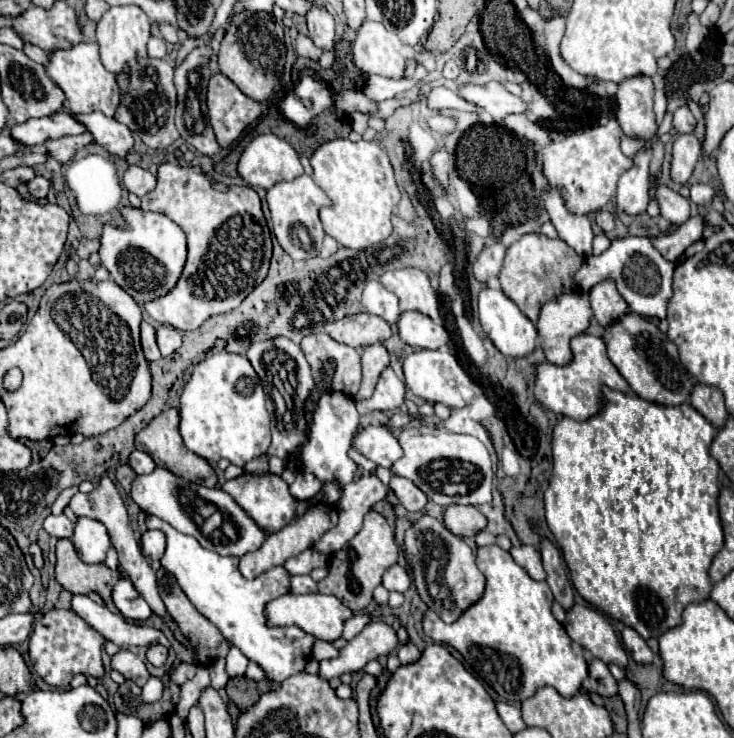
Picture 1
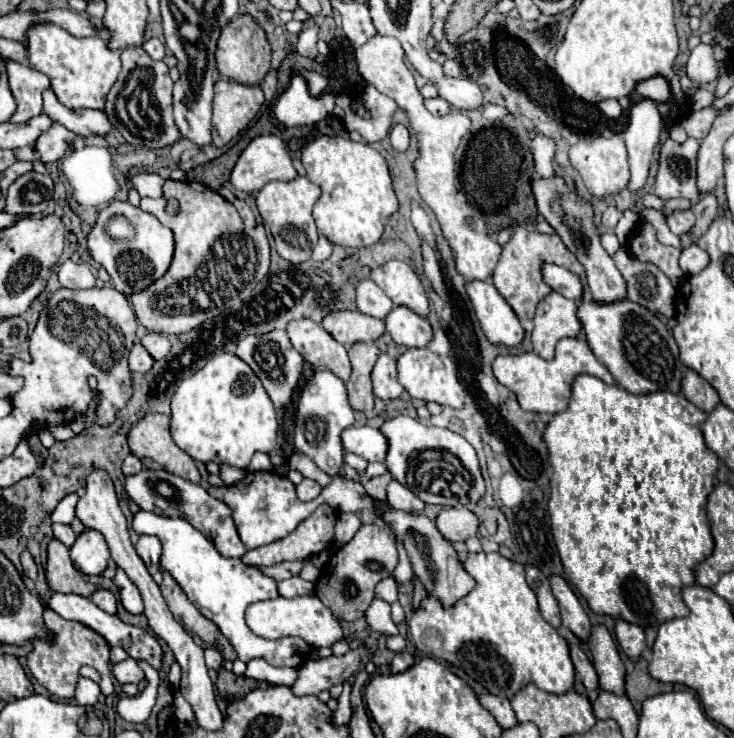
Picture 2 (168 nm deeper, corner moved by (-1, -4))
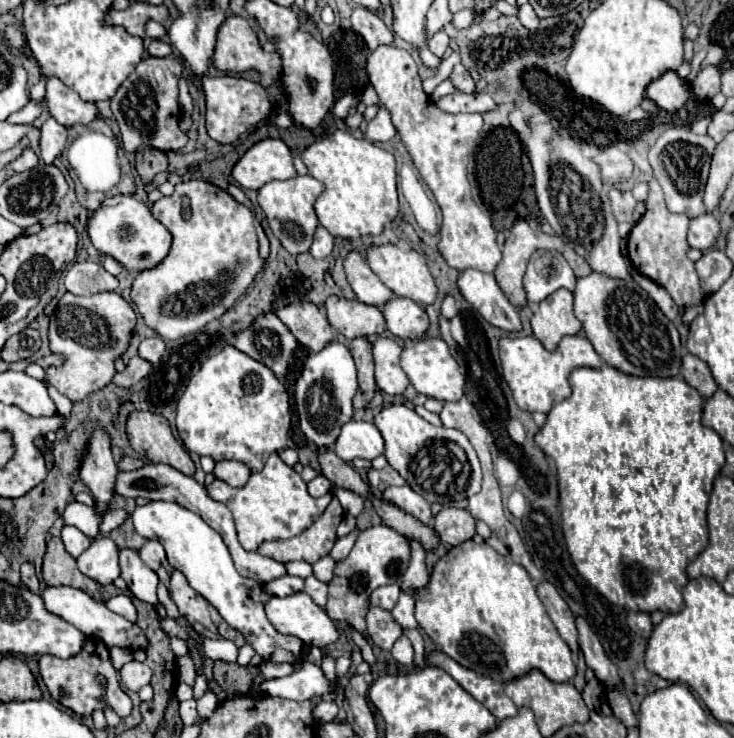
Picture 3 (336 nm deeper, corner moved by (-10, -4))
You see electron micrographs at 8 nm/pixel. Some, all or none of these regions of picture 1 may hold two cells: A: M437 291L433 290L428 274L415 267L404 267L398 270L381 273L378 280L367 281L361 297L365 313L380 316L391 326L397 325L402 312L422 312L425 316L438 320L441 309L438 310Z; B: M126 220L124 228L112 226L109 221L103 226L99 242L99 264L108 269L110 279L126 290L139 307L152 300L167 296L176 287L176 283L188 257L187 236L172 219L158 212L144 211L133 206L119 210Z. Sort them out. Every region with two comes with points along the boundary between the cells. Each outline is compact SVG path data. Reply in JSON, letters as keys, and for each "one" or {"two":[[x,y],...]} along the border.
{"A":{"two":[[377,280],[397,298],[398,306],[402,311]]},"B":"one"}

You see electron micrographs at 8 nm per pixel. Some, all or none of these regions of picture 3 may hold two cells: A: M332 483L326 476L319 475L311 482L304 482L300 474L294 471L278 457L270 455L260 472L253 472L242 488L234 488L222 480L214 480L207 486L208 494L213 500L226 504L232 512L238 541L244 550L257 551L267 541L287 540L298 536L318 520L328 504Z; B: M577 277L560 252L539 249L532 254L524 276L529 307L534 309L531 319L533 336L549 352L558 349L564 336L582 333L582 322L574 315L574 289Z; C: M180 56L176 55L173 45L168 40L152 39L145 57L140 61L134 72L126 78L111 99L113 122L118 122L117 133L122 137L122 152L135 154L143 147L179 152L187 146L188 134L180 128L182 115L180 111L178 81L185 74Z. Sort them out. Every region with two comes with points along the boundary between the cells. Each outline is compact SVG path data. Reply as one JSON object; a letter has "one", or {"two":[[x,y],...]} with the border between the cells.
{"A":{"two":[[307,483],[307,491],[314,497],[329,493]]},"B":{"two":[[572,292],[569,289],[560,287],[551,292],[533,308]]},"C":{"two":[[146,54],[158,57],[174,54]]}}

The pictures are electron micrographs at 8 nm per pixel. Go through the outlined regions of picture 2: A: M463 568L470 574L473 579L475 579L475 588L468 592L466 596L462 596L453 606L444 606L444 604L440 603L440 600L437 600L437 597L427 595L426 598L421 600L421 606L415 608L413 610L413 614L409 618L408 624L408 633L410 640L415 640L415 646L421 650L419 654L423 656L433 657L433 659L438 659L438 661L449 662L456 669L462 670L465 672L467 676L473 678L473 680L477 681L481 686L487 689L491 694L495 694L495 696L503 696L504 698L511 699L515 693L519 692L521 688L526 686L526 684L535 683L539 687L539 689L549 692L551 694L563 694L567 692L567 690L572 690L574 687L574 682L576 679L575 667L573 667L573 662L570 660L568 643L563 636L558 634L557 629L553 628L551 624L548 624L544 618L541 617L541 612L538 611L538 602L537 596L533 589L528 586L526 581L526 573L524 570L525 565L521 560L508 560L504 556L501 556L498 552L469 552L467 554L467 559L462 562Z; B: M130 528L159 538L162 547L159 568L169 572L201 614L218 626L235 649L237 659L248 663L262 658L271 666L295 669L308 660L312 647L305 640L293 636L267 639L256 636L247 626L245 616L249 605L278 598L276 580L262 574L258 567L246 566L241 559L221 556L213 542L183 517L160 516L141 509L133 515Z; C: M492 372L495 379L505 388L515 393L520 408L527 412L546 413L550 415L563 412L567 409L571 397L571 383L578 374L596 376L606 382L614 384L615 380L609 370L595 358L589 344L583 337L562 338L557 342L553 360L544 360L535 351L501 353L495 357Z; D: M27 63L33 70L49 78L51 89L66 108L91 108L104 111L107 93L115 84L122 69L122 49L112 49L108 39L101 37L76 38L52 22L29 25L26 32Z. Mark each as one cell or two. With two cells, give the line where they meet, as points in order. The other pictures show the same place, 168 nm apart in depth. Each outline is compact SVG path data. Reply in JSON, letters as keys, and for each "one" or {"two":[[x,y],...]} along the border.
{"A":"one","B":"one","C":"one","D":"one"}

